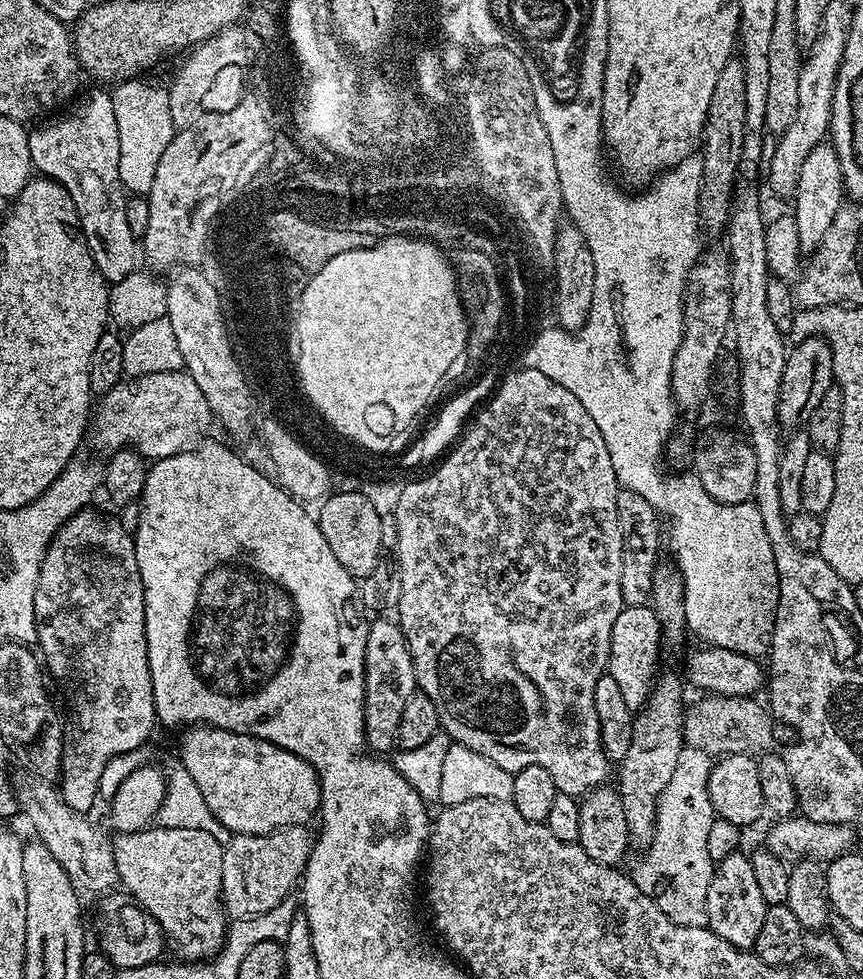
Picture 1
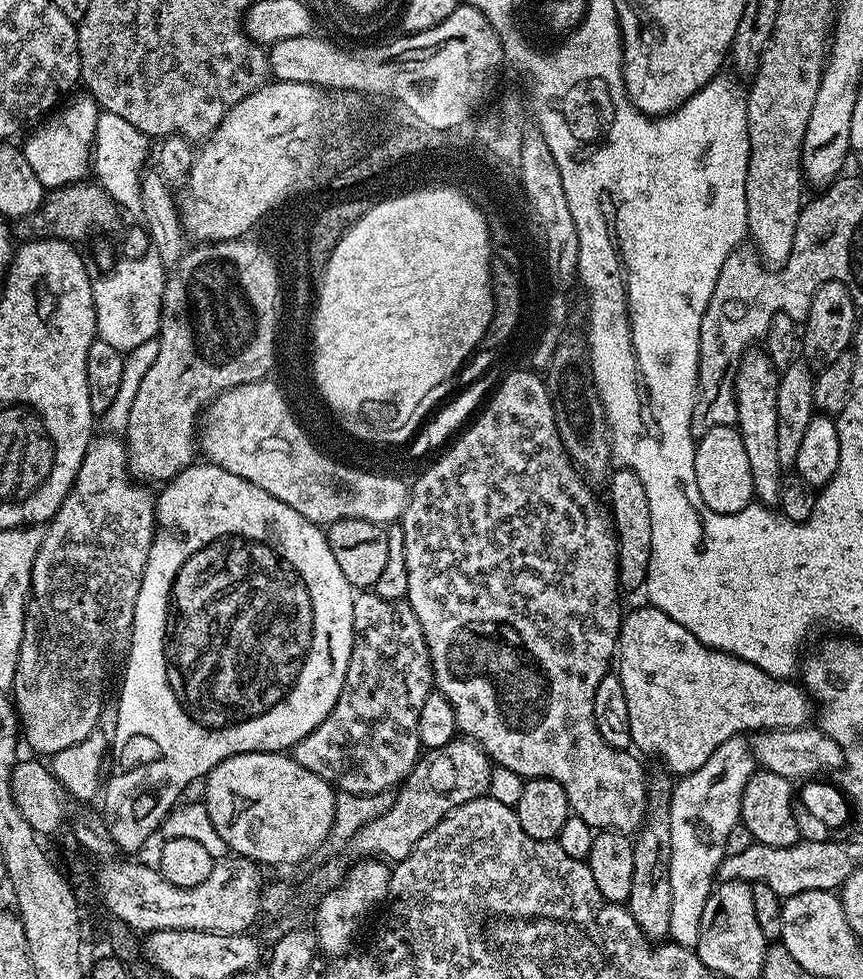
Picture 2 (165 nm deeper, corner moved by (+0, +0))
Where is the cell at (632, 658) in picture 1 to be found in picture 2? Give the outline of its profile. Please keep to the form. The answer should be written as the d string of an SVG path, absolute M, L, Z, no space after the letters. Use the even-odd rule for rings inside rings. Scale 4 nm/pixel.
M643 607L634 609L629 616L627 613L621 619L618 641L618 664L620 660L618 675L622 682L622 690L626 690L626 707L630 714L630 734L633 745L637 749L640 747L648 756L657 756L669 768L665 768L669 773L675 774L677 777L689 776L691 772L701 768L706 762L706 758L710 758L710 754L714 754L714 750L718 746L722 746L722 742L726 742L731 736L744 733L752 734L757 730L771 730L773 728L802 728L811 721L808 719L811 718L812 712L814 716L814 704L799 683L792 684L793 682L789 679L777 680L776 677L766 674L761 668L750 662L739 660L738 657L732 656L728 652L717 652L714 648L707 648L698 638L694 638L694 634L690 634L690 630L686 630L686 626L674 622L674 618L670 618L670 614L666 614L660 608Z

